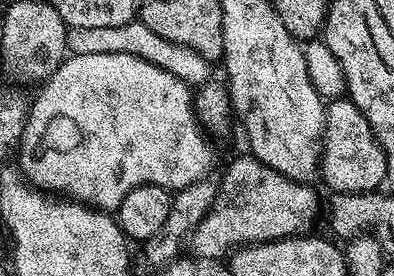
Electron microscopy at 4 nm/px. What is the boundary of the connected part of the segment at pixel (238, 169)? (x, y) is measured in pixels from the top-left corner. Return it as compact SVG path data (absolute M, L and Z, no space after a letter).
M245 156L234 159L224 179L219 179L216 199L210 212L192 229L191 253L197 259L223 259L242 246L303 235L316 209L322 206L322 198L320 202L312 188L309 183L296 182L293 178L282 176L282 172L274 172L274 168L262 164L257 158Z

